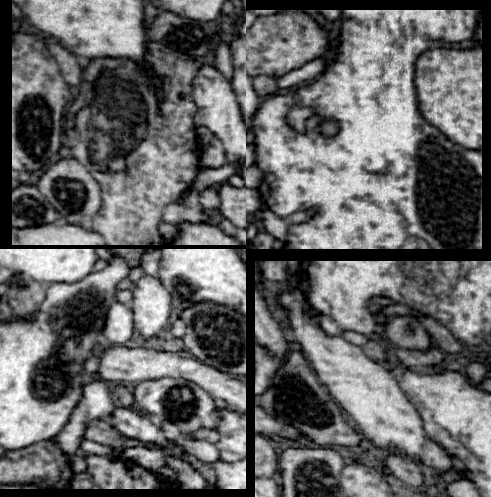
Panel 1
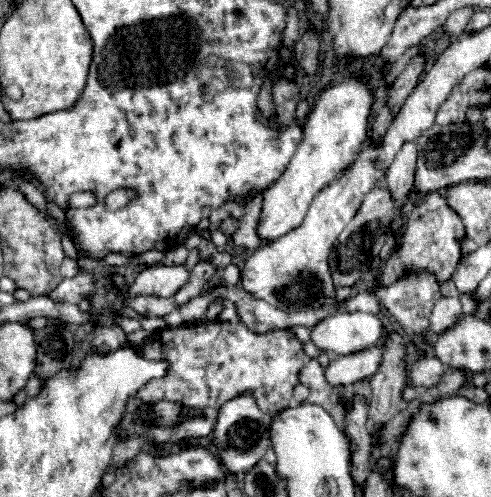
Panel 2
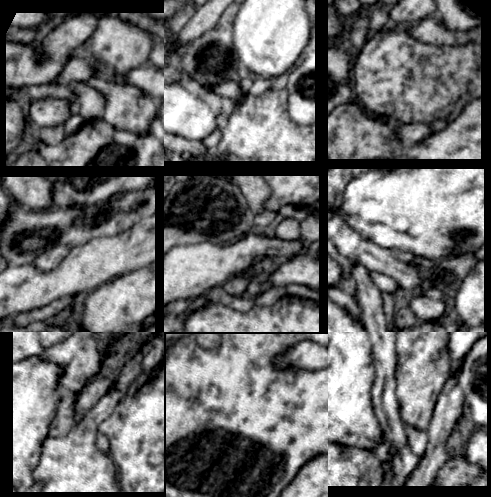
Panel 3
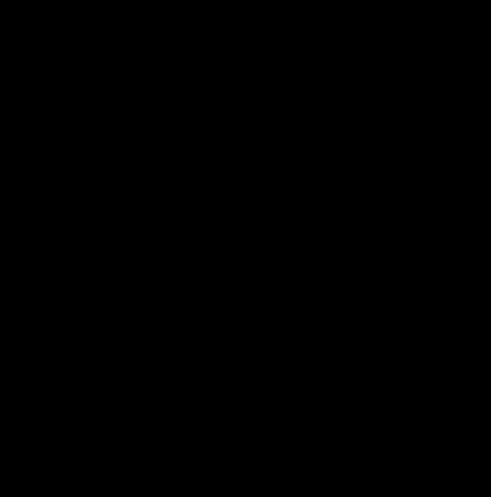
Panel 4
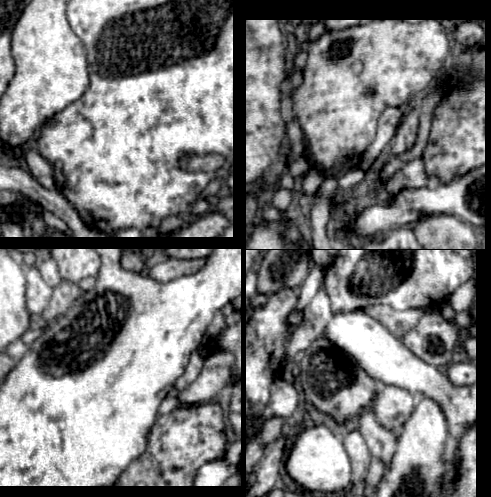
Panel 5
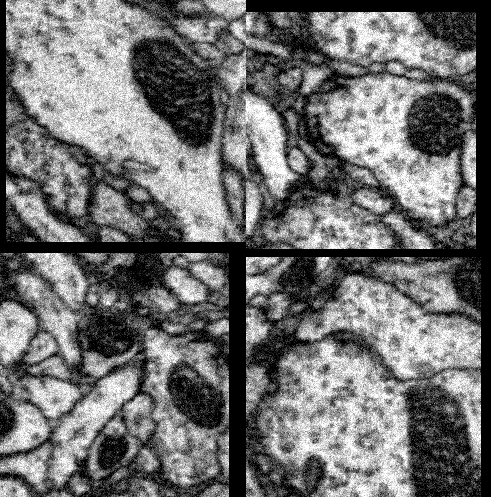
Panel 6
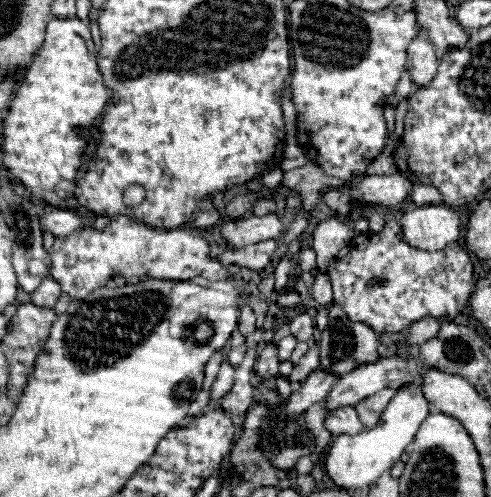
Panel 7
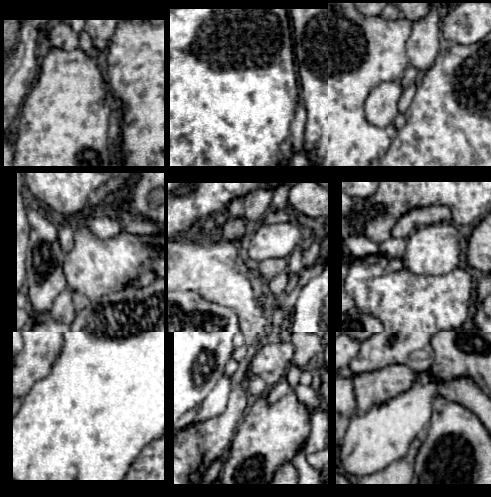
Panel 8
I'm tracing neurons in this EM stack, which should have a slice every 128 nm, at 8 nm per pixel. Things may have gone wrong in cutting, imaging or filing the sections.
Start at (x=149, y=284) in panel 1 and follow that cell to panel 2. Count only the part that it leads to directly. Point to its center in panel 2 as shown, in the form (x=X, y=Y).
(x=343, y=333)

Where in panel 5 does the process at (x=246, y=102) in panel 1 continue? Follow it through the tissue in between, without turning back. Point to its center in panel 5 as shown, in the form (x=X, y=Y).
(x=39, y=294)

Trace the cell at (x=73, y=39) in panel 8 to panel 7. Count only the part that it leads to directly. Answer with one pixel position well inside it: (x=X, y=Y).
(x=64, y=7)

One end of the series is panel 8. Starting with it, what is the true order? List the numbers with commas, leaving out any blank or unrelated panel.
8, 7, 6, 5, 3, 2, 1

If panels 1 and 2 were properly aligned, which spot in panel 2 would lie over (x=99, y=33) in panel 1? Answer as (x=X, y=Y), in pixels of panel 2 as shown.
(x=71, y=448)

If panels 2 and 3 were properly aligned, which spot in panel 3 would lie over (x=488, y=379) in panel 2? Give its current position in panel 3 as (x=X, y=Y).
(x=108, y=26)

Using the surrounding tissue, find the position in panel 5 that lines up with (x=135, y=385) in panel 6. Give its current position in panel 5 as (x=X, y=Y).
(x=370, y=330)

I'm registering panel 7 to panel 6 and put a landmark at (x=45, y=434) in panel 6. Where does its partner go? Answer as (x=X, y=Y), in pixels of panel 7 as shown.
(x=444, y=414)

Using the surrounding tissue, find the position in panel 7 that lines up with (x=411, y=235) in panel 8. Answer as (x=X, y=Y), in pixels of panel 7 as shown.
(x=397, y=219)

